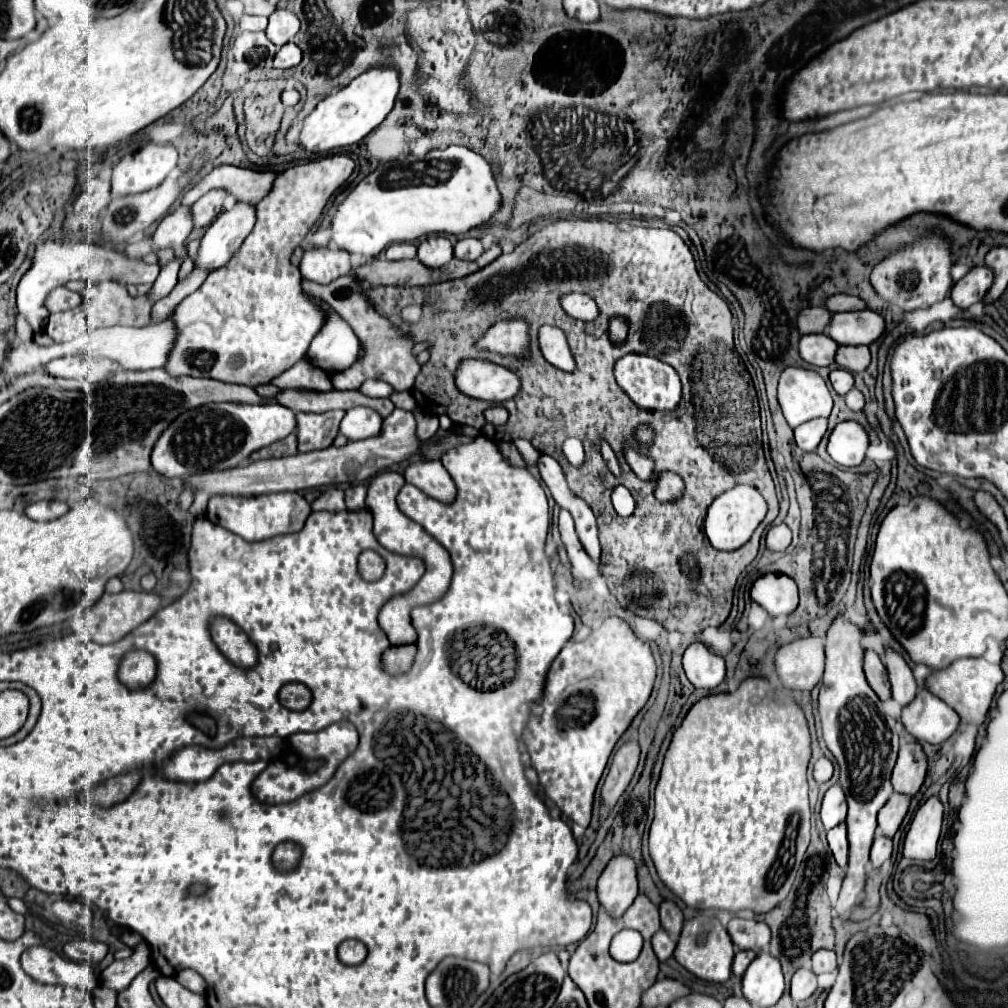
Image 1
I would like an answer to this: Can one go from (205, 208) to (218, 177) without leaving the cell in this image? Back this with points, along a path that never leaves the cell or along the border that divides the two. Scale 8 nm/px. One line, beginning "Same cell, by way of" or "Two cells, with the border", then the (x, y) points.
Two cells, with the border (190, 207), (197, 200), (205, 196), (205, 194), (216, 189), (221, 189), (230, 194), (237, 200), (237, 203)

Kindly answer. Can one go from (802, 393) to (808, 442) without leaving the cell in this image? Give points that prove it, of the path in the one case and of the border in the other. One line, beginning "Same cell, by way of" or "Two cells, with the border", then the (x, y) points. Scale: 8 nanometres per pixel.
Two cells, with the border (794, 429), (797, 428), (797, 426), (800, 426), (801, 424), (808, 422), (809, 420), (814, 420), (817, 418), (827, 419)

